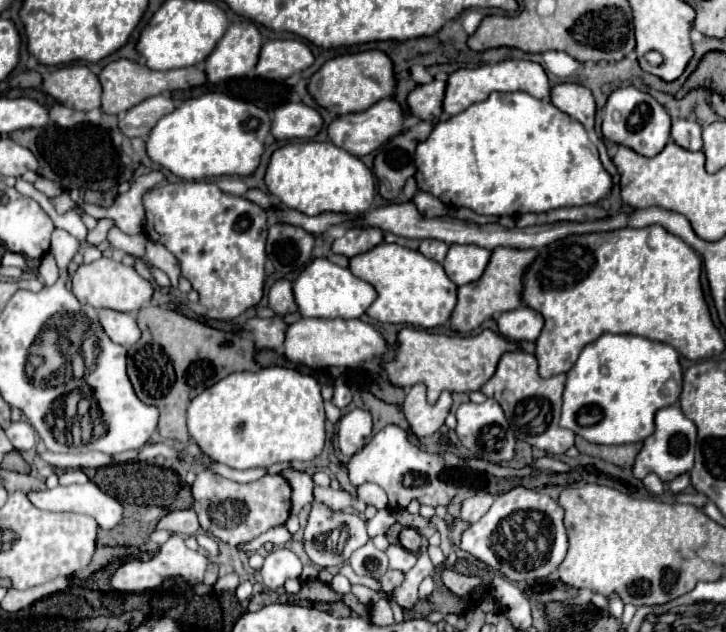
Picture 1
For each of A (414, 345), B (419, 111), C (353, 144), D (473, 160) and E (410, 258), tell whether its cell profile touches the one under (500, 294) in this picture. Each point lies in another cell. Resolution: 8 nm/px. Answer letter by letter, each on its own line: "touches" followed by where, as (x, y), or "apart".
A: touches (464, 334)
B: apart
C: apart
D: apart
E: touches (454, 306)

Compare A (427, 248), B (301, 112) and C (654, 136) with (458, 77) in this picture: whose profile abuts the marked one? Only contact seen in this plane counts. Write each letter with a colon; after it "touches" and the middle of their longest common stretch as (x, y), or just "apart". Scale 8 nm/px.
A: apart
B: apart
C: apart

